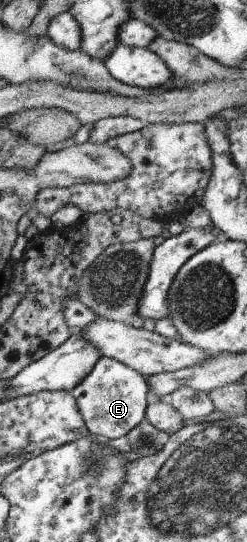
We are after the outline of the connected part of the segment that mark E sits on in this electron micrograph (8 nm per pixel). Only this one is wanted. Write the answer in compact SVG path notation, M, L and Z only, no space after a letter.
M100 357L92 371L70 393L89 432L108 440L128 435L145 419L148 390L148 380L138 371L126 367L116 359Z

